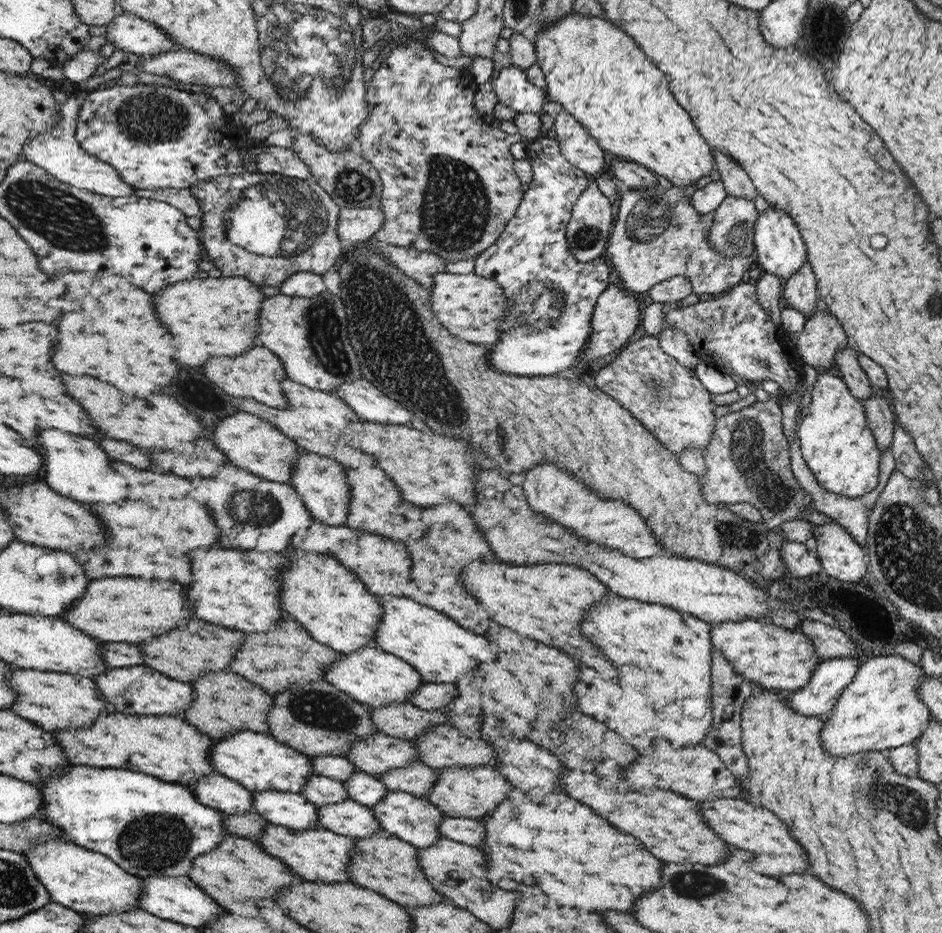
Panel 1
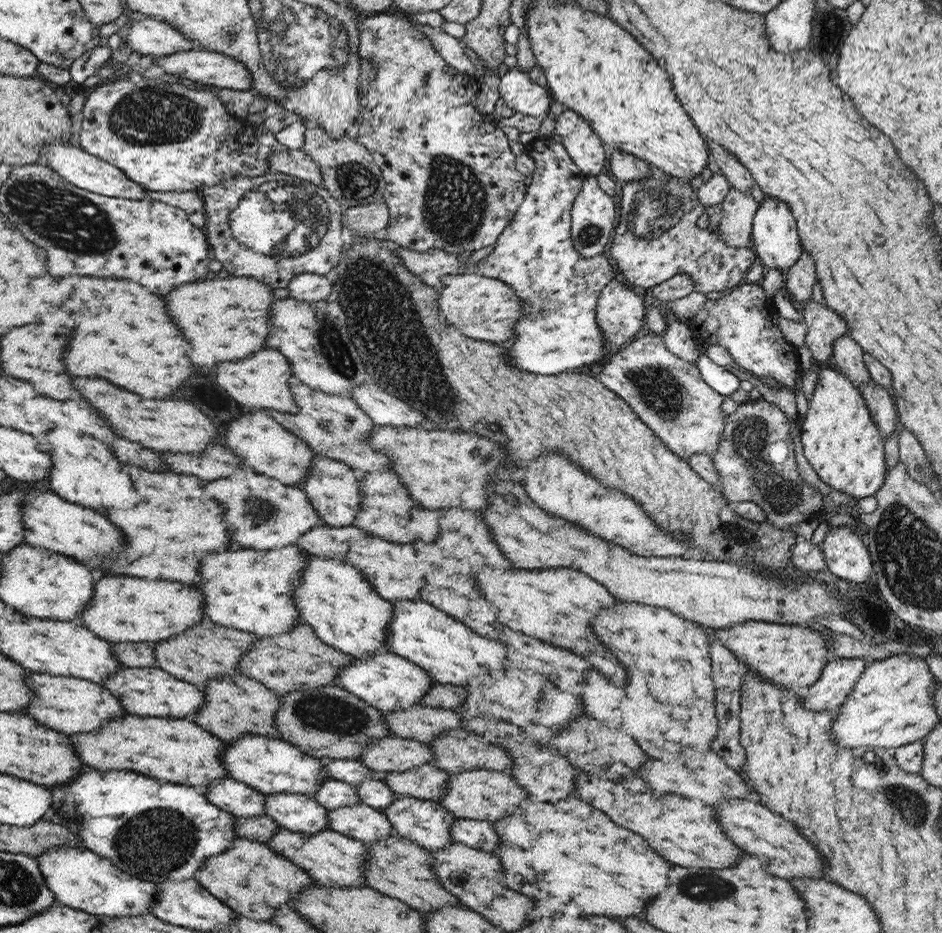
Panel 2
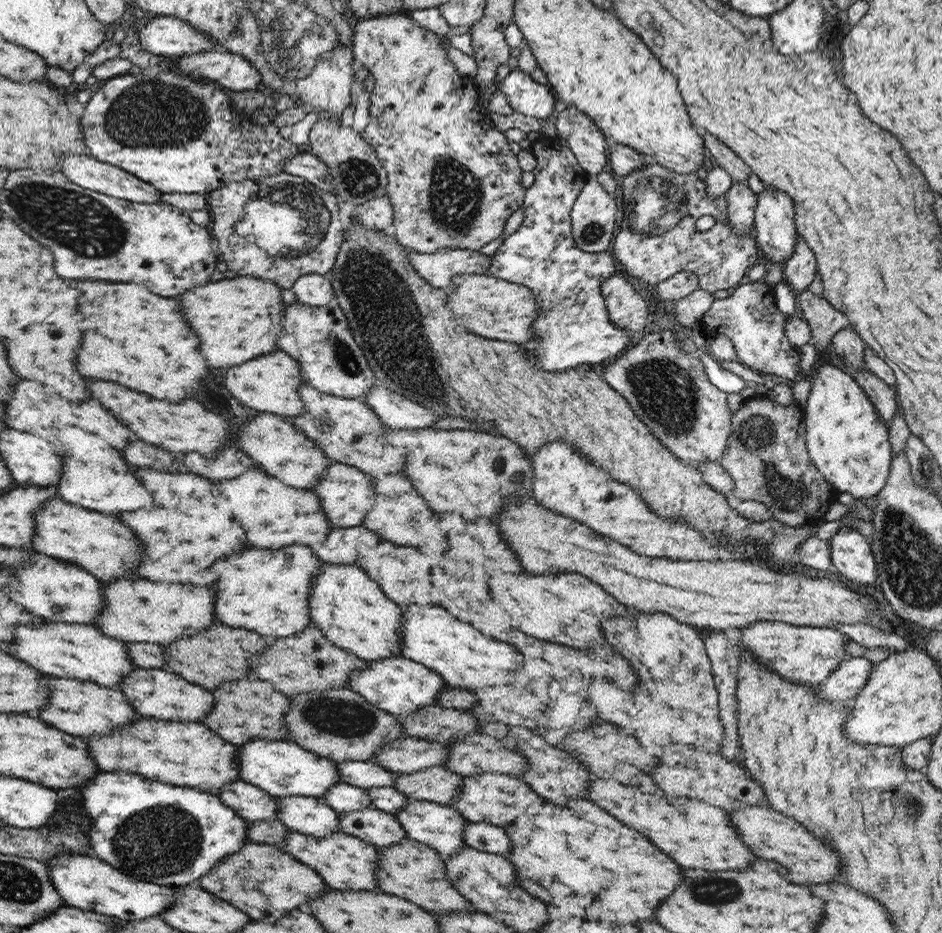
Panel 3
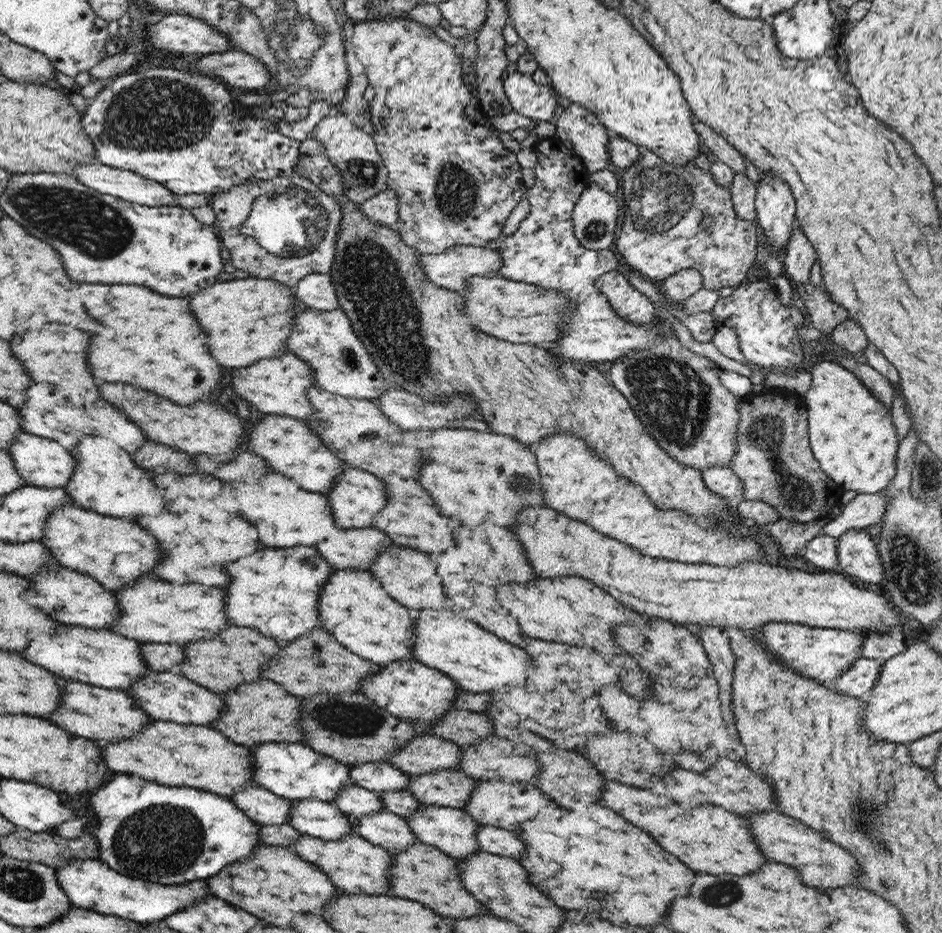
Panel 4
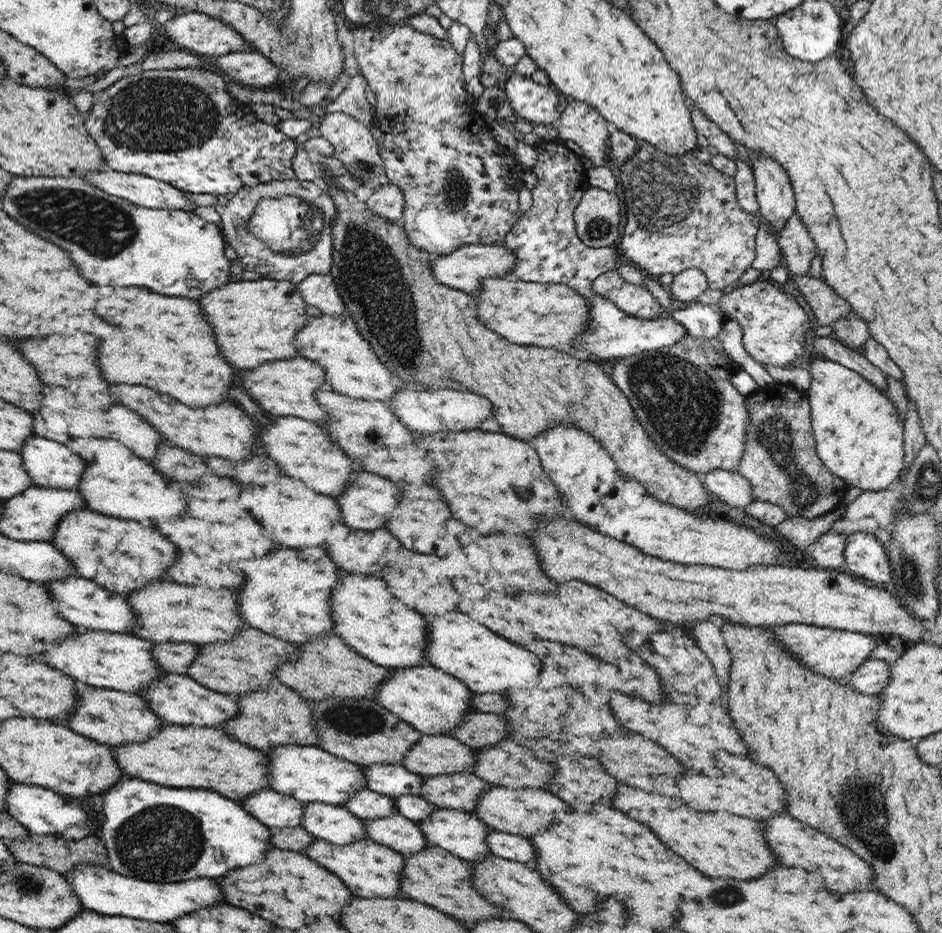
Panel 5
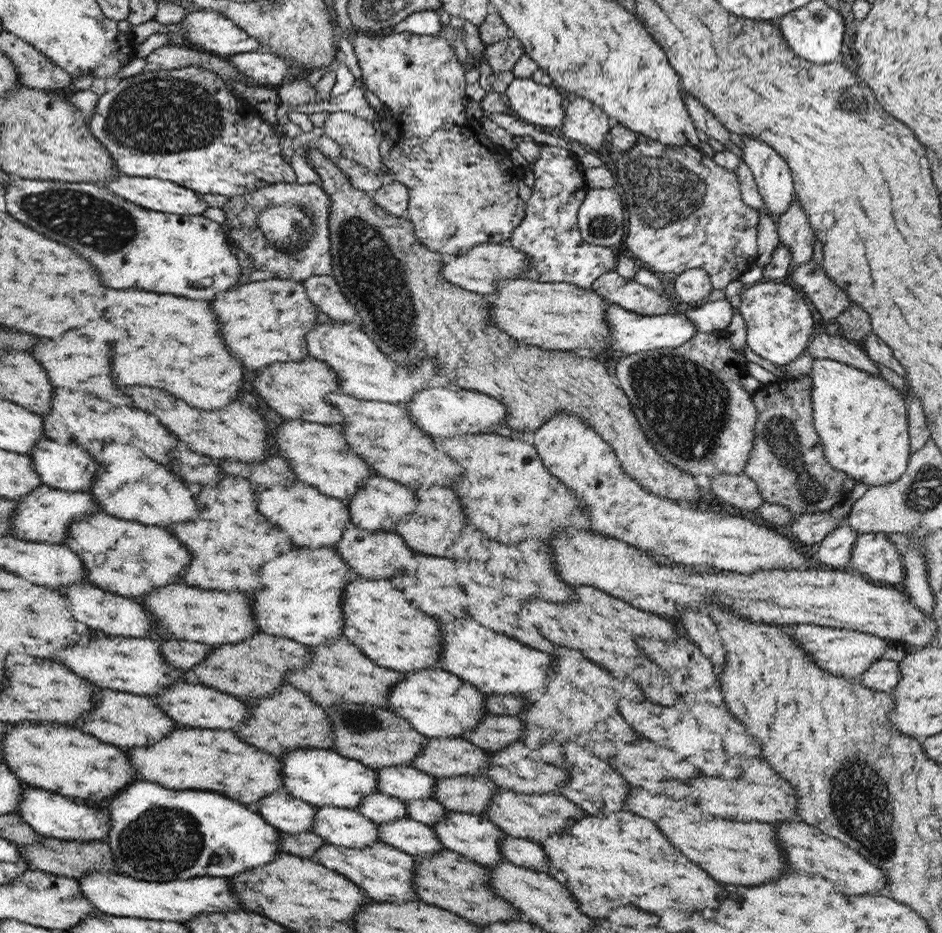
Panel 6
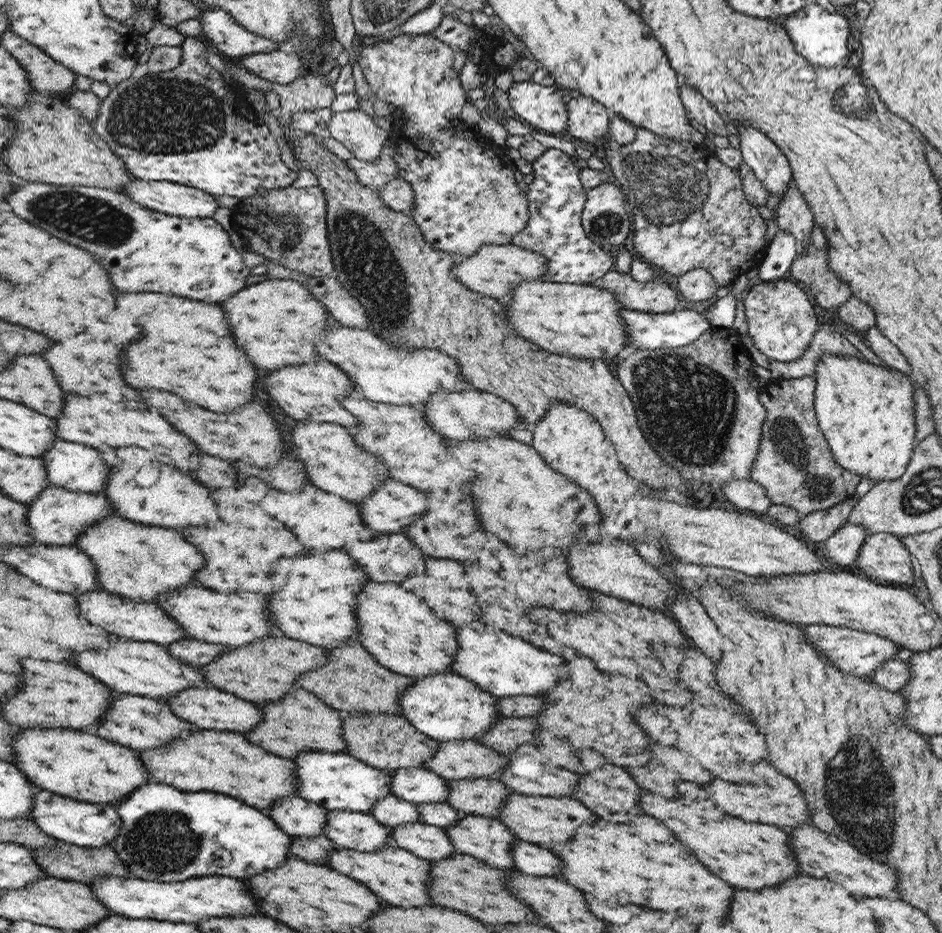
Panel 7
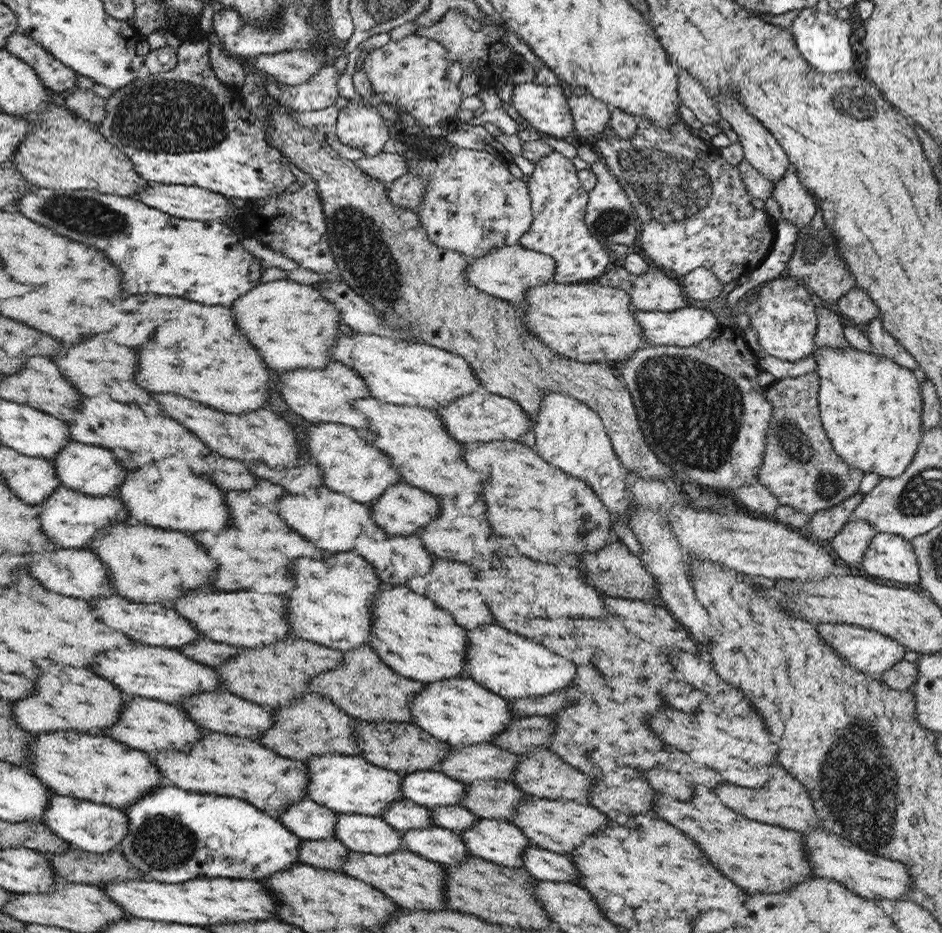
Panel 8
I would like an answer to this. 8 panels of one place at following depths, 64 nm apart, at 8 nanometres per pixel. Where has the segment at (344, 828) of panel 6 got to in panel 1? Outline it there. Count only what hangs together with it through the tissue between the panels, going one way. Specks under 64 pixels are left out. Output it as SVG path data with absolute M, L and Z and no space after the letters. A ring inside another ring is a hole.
M254 791L252 808L254 813L272 824L294 830L321 827L318 824L318 805L308 802L299 792Z

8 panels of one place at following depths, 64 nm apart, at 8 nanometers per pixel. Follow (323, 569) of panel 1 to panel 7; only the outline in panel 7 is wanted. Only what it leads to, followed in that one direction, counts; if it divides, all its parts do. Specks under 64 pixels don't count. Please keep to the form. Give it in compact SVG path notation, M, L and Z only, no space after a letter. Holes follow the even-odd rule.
M366 581L358 600L358 617L360 623L359 642L376 658L376 662L398 674L412 678L426 677L440 673L452 672L452 657L456 653L456 634L454 626L437 618L434 610L430 610L428 602L418 597L410 590L406 590L397 582Z

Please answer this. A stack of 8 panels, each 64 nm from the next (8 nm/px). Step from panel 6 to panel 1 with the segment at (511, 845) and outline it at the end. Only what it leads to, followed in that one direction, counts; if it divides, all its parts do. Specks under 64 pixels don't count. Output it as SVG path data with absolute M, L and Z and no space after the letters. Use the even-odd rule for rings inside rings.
M446 815L438 823L438 830L442 837L448 837L484 850L486 828L484 828L484 822L480 822L478 819Z

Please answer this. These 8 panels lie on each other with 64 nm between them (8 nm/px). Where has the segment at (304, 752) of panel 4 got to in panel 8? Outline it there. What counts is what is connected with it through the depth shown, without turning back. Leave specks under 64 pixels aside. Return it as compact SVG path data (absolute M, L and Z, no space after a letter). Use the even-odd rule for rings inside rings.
M327 754L310 757L304 764L310 770L309 799L338 815L354 813L378 817L388 805L404 799L404 794L400 790L402 772L373 766L368 759L361 756Z

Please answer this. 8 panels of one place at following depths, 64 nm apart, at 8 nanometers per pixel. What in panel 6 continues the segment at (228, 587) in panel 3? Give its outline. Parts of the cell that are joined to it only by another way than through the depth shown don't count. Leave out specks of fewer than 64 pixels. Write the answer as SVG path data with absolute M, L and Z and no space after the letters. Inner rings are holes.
M298 548L274 558L274 562L266 562L266 566L258 566L258 578L262 588L252 594L254 598L254 618L258 618L257 626L262 633L300 642L315 647L326 641L343 636L345 631L345 594L350 581L358 577L356 572L334 548L308 550Z

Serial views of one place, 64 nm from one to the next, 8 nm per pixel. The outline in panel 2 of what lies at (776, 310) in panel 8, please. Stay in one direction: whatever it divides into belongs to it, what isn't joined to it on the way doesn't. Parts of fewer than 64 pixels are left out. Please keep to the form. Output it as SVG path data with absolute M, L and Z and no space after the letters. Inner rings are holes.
M745 281L717 300L708 299L694 316L686 319L686 326L695 340L704 347L720 344L728 350L734 367L758 377L773 376L787 388L799 385L803 374L797 347L786 341L778 326L778 315L768 305L768 296L758 283Z

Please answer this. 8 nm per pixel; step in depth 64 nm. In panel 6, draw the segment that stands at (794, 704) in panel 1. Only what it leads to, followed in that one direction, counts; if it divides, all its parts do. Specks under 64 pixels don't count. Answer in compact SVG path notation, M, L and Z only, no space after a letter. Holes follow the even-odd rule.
M878 659L870 665L870 669L866 669L864 673L858 676L857 682L866 688L878 690L878 692L890 693L900 679L898 665L900 665L898 662L892 660Z

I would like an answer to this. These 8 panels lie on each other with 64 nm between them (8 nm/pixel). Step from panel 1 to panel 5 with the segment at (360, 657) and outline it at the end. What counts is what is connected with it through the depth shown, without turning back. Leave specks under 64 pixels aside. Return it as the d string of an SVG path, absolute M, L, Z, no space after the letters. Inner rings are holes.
M430 664L390 668L390 677L378 683L375 701L395 714L398 718L411 724L416 730L429 735L450 734L450 729L462 721L466 713L472 713L472 695L464 682L438 670Z

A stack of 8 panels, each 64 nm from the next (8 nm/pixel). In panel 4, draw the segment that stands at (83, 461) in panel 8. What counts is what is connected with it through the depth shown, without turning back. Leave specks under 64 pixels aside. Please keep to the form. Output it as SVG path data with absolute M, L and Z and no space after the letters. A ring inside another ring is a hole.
M24 430L18 433L14 444L6 448L13 455L18 474L26 480L27 486L45 488L65 488L73 480L76 460L62 445L54 439L47 439L41 435L28 434Z

